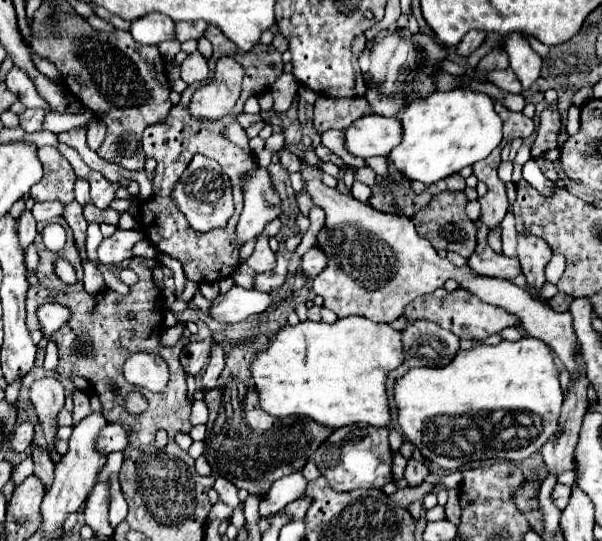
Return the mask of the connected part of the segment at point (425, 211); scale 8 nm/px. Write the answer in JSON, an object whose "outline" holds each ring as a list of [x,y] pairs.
{"outline":[[[441,192],[441,194],[437,194],[425,208],[421,208],[413,216],[413,222],[415,222],[419,236],[425,236],[433,244],[435,250],[457,252],[459,256],[469,258],[477,246],[477,226],[465,214],[467,202],[469,200],[467,200],[465,192]]]}

